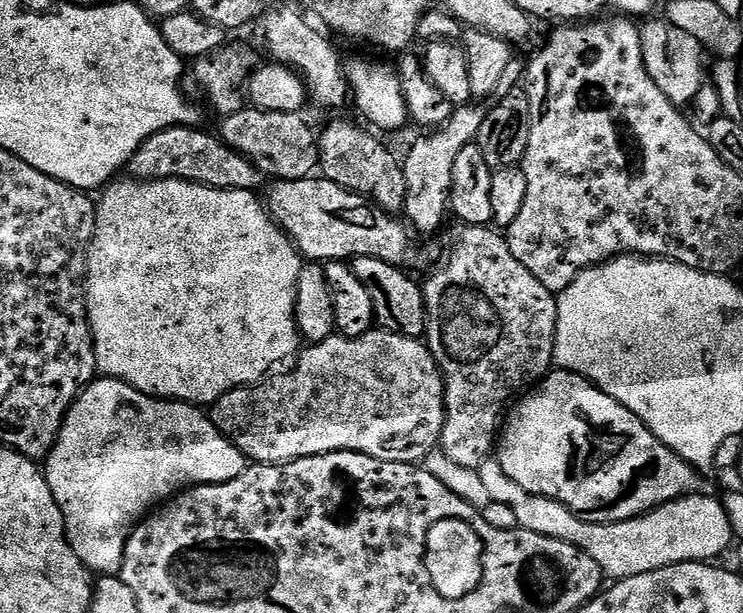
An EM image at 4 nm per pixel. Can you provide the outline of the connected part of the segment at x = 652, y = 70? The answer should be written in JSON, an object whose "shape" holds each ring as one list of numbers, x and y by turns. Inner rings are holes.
{"shape":[[652,18,648,25,640,28,640,41,642,42,642,58,646,62,646,70,650,78,654,78,654,86,670,98,670,102,677,106,691,105,695,101,698,90,706,83,706,64,704,56,706,49,700,44,698,38,686,34,665,18]]}

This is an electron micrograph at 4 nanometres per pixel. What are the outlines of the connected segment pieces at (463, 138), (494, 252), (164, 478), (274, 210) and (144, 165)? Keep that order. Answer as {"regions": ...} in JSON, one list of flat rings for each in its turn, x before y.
{"regions":[[[469,102,457,107,452,117,445,122,443,128,431,134,420,134,412,144,408,157,403,157,404,173,406,174,406,202,403,215,407,223,417,233,428,236,436,232,444,224,444,215,450,212,452,198,452,183,454,182,454,158,466,150,480,135,480,127,484,121,485,109,475,108,475,103]],[[464,226,459,230,461,232,456,236,456,245,453,246,452,253,448,256,448,261,428,281,423,281,422,284,424,301,428,310,426,343,428,349,432,352,432,356,436,359,436,364,439,365,440,371,444,373,444,425,442,426,439,447,442,449,443,456,450,462,454,462,463,468,475,468,478,470,482,466,482,462,490,459,494,449,497,447,497,432,501,427,500,415,504,412,504,403,507,400,509,402,515,401,525,390,531,389,537,382,543,381,553,367,552,355,556,345,558,310,556,309,556,296,554,293,546,286,542,286,542,282,538,282,538,278,534,278,534,274,530,274,530,270,526,270,526,266,522,266,518,262,518,258,514,258,514,254,510,254,508,241,499,231,493,230,488,226]],[[97,378,87,388,81,390,79,398,70,406,64,424,60,428,60,435,56,438,56,445,53,446,52,452,46,457,42,471,48,480,50,494,54,494,54,502,58,502,58,510,62,510,64,529,74,554,78,554,78,558,83,562,89,573,99,574,100,576,115,576,119,573,124,561,124,551,130,534,136,529,136,525,145,519,157,505,171,500,173,496,189,488,196,487,197,484,225,484,230,482,234,478,238,478,238,474,242,474,245,467,244,455,216,429,211,415,203,407,187,404,181,400,160,400,157,396,147,396,138,390,134,390,134,386,130,386,121,380]],[[323,178,282,180,271,186,272,193,266,196,266,204,272,219,287,232,305,261,351,262,358,256,373,256,382,262,409,266,428,260,426,253,416,249,413,233,403,219,385,212,357,192]],[[181,126,167,128,158,134,154,134,132,156,132,161,126,165,129,177,137,180,189,180,195,184,205,184,218,190,246,190,256,192,266,183,266,177,247,156,241,152,235,152,231,146,224,143,219,135,203,132,200,126]]]}

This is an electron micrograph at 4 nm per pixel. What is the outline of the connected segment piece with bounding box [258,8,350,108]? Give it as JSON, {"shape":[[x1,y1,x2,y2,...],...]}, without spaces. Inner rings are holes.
{"shape":[[292,8,265,11,258,26,260,36,264,39,264,48,272,55,269,57,277,64,286,64,289,68,299,70,313,101,317,100,328,108,336,108,344,99,349,99,350,87,345,76,345,61,340,60,335,46,323,36,325,33,319,27,311,28]]}

